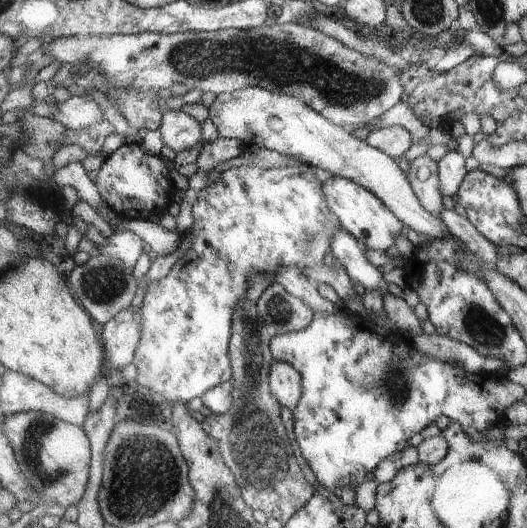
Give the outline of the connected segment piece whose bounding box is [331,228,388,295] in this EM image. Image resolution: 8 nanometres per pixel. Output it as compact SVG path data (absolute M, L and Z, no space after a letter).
M341 228L333 236L332 259L341 262L349 278L364 290L376 290L381 295L387 294L388 282L383 280L383 273L379 272L379 268L367 260L365 247L365 244L359 242L348 230Z

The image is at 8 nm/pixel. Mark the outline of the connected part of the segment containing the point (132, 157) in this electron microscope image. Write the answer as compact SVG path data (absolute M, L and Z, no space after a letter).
M125 142L115 152L105 157L98 170L96 185L103 200L113 206L118 214L127 218L157 219L172 203L177 187L169 178L169 165L162 156L147 154L140 143Z

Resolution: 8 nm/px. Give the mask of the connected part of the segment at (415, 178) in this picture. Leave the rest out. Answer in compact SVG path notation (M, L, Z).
M419 157L417 160L410 162L410 167L406 172L411 186L416 195L429 210L431 214L441 217L443 212L443 193L440 187L440 176L438 171L438 162L427 157Z

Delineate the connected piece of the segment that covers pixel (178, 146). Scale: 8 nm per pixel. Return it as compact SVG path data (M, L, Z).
M165 110L160 131L166 146L176 154L203 142L201 123L181 110Z

